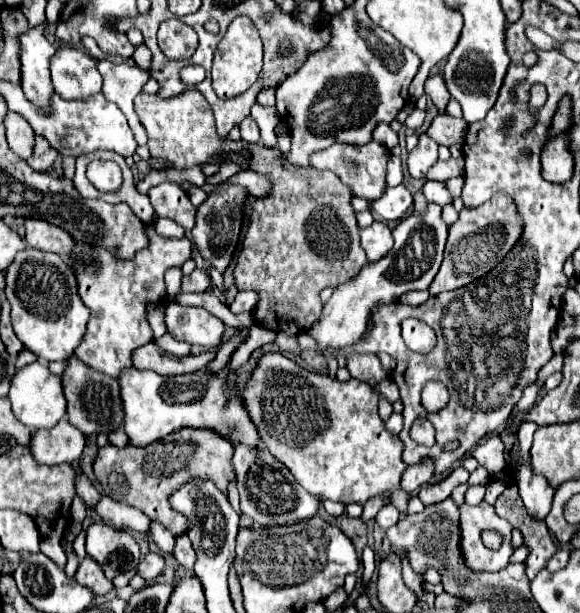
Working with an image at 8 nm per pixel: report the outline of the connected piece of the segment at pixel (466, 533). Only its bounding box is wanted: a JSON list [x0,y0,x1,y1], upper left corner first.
[461,502,515,572]

